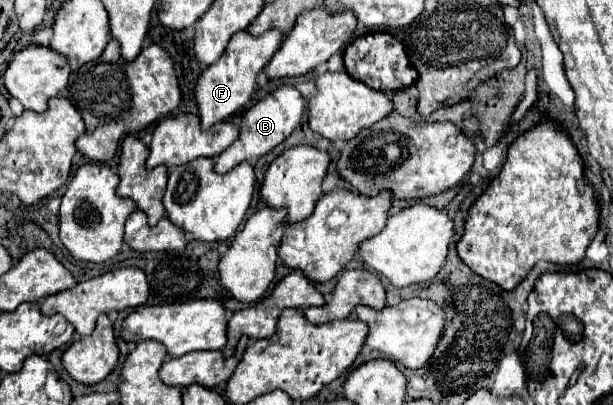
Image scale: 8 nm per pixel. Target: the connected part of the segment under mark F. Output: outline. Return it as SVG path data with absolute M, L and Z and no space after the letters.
M277 29L265 31L259 37L253 37L247 31L239 31L231 37L223 57L209 65L197 85L195 85L195 97L197 97L197 105L199 105L199 115L201 115L201 127L209 129L219 121L227 121L233 113L241 111L249 99L253 97L255 89L257 89L257 75L261 73L261 69L265 69L265 65L269 63L269 59L275 55L275 51L281 47L283 41L283 33Z

